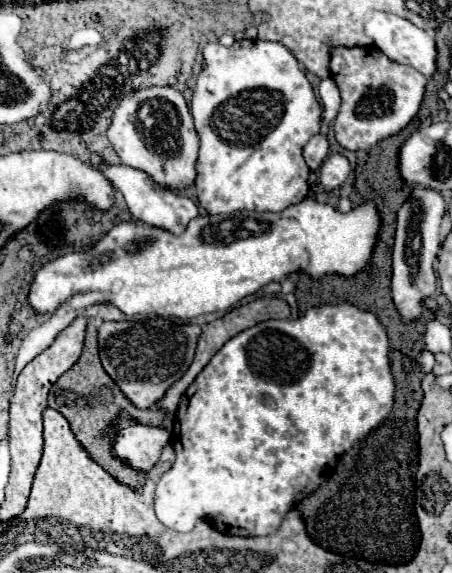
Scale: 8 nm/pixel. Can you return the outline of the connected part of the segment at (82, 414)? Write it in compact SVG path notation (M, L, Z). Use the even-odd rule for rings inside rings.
M96 319L88 321L86 339L84 339L84 351L82 351L80 359L76 361L76 365L72 369L68 369L52 385L52 391L48 393L48 407L60 411L68 419L76 439L84 445L84 449L90 453L90 457L100 467L104 467L120 483L130 485L136 491L140 491L140 487L142 487L142 483L146 479L146 473L144 471L132 471L132 467L128 467L128 463L120 463L120 459L116 459L112 455L112 439L108 439L108 435L104 435L104 431L108 431L108 427L112 427L112 423L116 423L116 415L120 415L122 411L126 411L134 421L144 423L148 427L160 427L160 425L164 425L166 419L172 419L172 415L168 411L164 411L164 409L138 409L120 391L120 387L116 387L112 377L100 365L98 341L96 341Z

